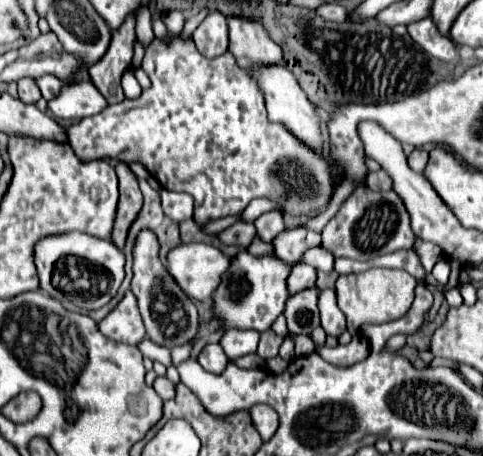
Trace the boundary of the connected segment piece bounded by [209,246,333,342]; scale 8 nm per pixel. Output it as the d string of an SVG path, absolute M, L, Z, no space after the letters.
M315 246L305 250L299 262L285 262L277 258L275 254L263 254L263 258L255 258L247 250L239 250L235 256L231 256L229 270L221 276L221 282L217 290L213 292L213 316L221 322L221 330L209 336L209 342L219 342L225 330L229 328L253 328L259 332L265 332L271 328L271 324L277 320L277 316L283 312L285 302L289 298L287 290L287 276L295 264L317 264L317 270L331 272L333 270L333 254L325 250L323 246Z

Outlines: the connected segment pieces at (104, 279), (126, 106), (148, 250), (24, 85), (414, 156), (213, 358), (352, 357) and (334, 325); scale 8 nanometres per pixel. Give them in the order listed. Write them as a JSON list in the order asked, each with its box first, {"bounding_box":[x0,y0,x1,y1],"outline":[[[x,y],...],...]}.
[{"bounding_box":[35,232,125,312],"outline":[[[83,232],[47,236],[35,246],[35,266],[41,280],[41,290],[51,298],[71,302],[89,312],[103,308],[119,290],[125,278],[125,254],[111,240],[95,238]]]},{"bounding_box":[67,34,333,228],"outline":[[[169,34],[169,38],[155,38],[149,44],[141,68],[153,84],[137,100],[123,100],[107,106],[97,116],[83,118],[79,124],[67,128],[69,144],[73,140],[71,146],[81,160],[117,158],[121,162],[141,162],[151,176],[159,178],[163,188],[189,192],[195,198],[193,220],[199,228],[211,220],[241,214],[253,198],[277,202],[283,208],[283,214],[307,214],[317,208],[327,208],[333,192],[327,158],[301,146],[301,142],[295,140],[293,134],[287,134],[283,126],[267,120],[261,88],[237,66],[233,54],[225,52],[223,56],[209,60],[197,52],[193,40]]]},{"bounding_box":[131,230,199,348],"outline":[[[143,230],[137,236],[135,242],[135,262],[133,262],[133,282],[131,282],[131,292],[137,298],[139,312],[143,316],[147,336],[167,348],[175,348],[181,344],[187,344],[195,338],[197,328],[199,328],[199,318],[197,318],[197,308],[195,304],[185,296],[185,292],[175,284],[173,276],[165,270],[165,266],[159,262],[159,242],[157,236],[149,230]]]},{"bounding_box":[19,78,41,104],"outline":[[[31,78],[19,80],[19,100],[23,104],[35,104],[39,98],[41,98],[41,92],[35,86],[35,80],[31,80]]]},{"bounding_box":[409,148,427,172],"outline":[[[415,148],[411,154],[409,154],[409,166],[415,170],[415,172],[423,172],[425,166],[427,166],[427,150],[425,148]]]},{"bounding_box":[199,344,229,374],"outline":[[[207,344],[199,354],[199,364],[213,374],[221,374],[229,364],[229,358],[225,356],[219,344]]]},{"bounding_box":[315,334,369,366],"outline":[[[355,334],[347,346],[333,346],[331,348],[331,346],[323,344],[323,346],[317,346],[315,352],[335,366],[351,366],[351,364],[365,358],[365,354],[369,352],[369,346],[367,346],[365,338]]]},{"bounding_box":[319,288,345,336],"outline":[[[325,288],[319,292],[319,312],[321,312],[321,326],[327,334],[339,336],[345,332],[345,314],[337,306],[335,290]]]}]

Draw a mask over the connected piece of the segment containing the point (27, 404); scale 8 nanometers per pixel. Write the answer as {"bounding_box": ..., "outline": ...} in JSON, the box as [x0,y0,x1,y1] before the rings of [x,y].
{"bounding_box":[2,392,42,423],"outline":[[[22,392],[2,408],[2,414],[17,423],[27,422],[39,413],[41,407],[42,401],[36,392]]]}

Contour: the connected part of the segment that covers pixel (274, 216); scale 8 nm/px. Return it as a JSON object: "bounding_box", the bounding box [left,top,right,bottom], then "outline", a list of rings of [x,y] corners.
{"bounding_box":[255,212,285,242],"outline":[[[267,212],[267,214],[261,214],[261,216],[255,220],[255,228],[257,228],[257,234],[259,234],[261,240],[271,242],[271,240],[285,228],[281,212]]]}

